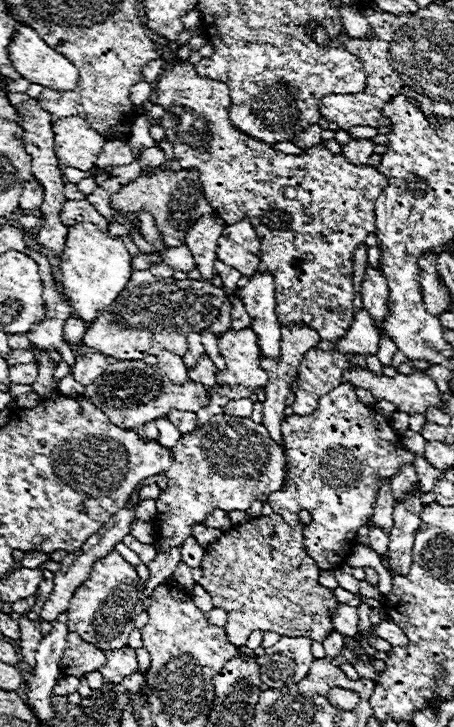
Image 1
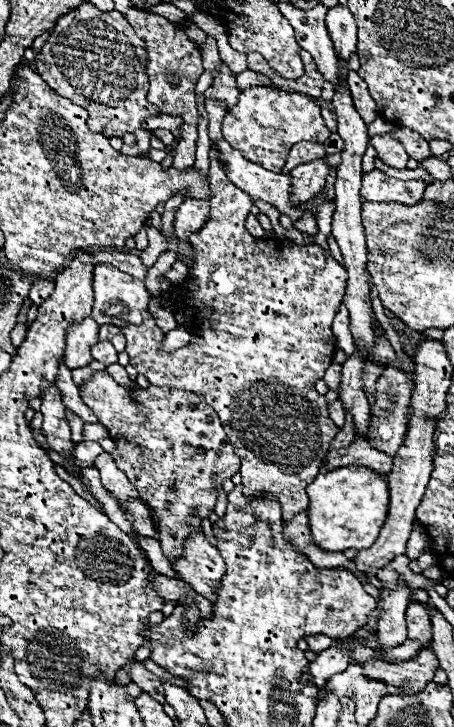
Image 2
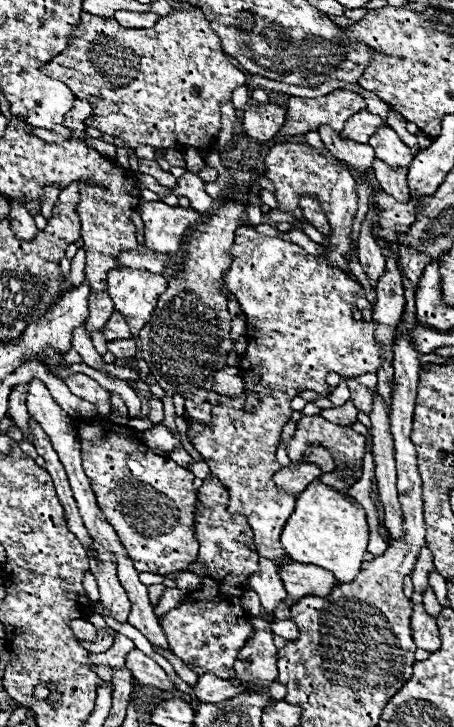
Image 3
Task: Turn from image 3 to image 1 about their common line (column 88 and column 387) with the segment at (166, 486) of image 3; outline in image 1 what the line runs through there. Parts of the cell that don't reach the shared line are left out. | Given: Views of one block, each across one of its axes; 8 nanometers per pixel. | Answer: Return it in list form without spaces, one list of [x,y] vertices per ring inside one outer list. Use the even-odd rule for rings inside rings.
[[[340,384],[322,400],[318,400],[318,408],[310,416],[288,416],[282,422],[282,438],[288,456],[288,484],[268,496],[268,504],[276,514],[280,514],[288,524],[300,524],[300,510],[308,510],[312,516],[310,524],[302,526],[304,532],[304,548],[308,556],[312,556],[320,570],[336,570],[340,562],[344,562],[346,552],[356,542],[358,528],[368,522],[372,510],[376,506],[376,496],[384,478],[392,478],[404,464],[414,464],[416,456],[404,448],[400,436],[392,430],[386,416],[376,410],[364,406],[356,394],[354,386]]]

